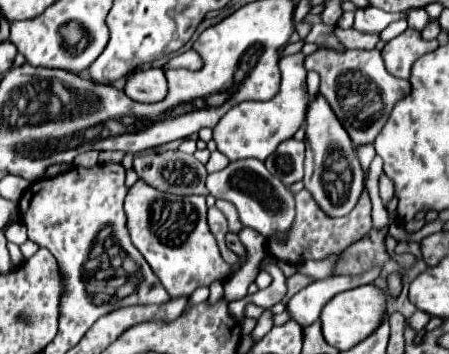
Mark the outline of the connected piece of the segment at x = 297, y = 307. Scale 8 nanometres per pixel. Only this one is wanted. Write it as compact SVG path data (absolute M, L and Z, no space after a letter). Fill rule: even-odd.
M372 267L370 271L356 275L356 277L326 277L326 279L314 281L312 285L308 285L300 293L296 293L290 299L290 303L286 305L286 309L292 315L292 319L296 319L298 325L308 327L320 317L320 311L328 303L328 299L332 299L336 293L374 283L374 279L380 275L380 271L382 271L380 267Z

